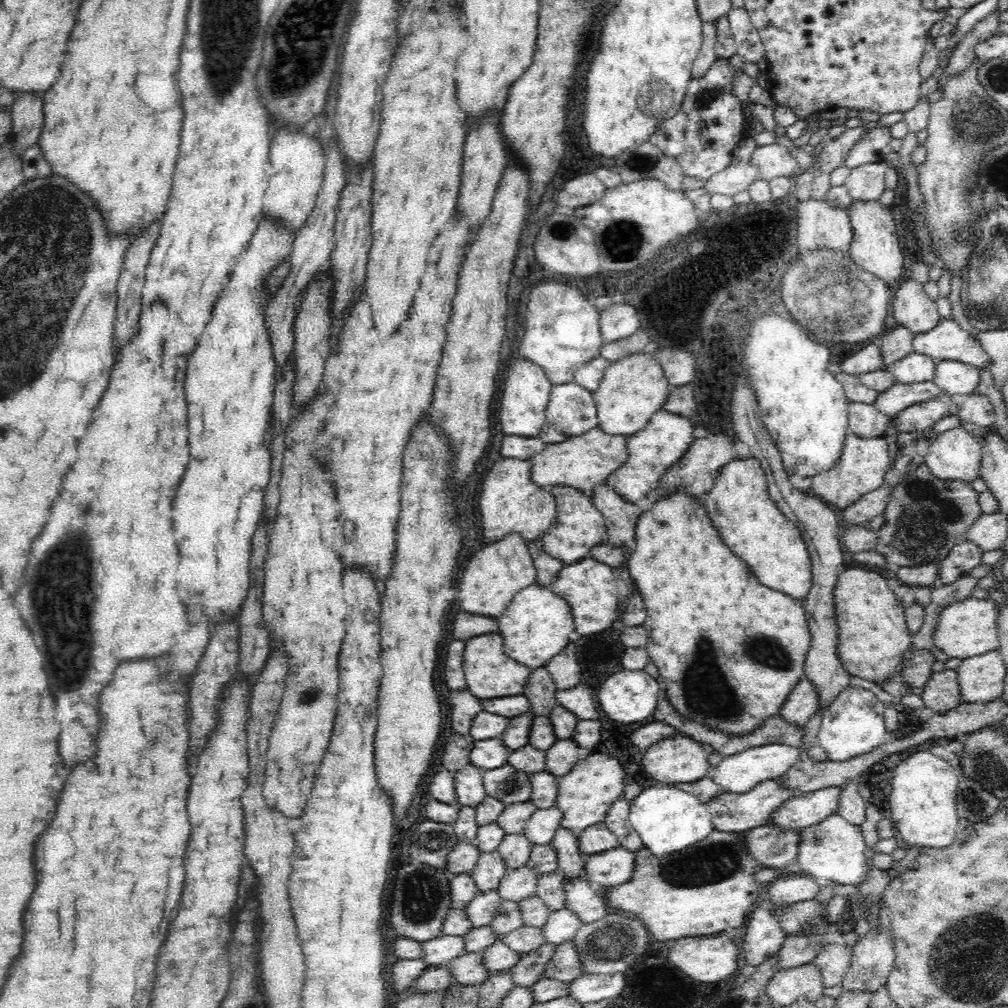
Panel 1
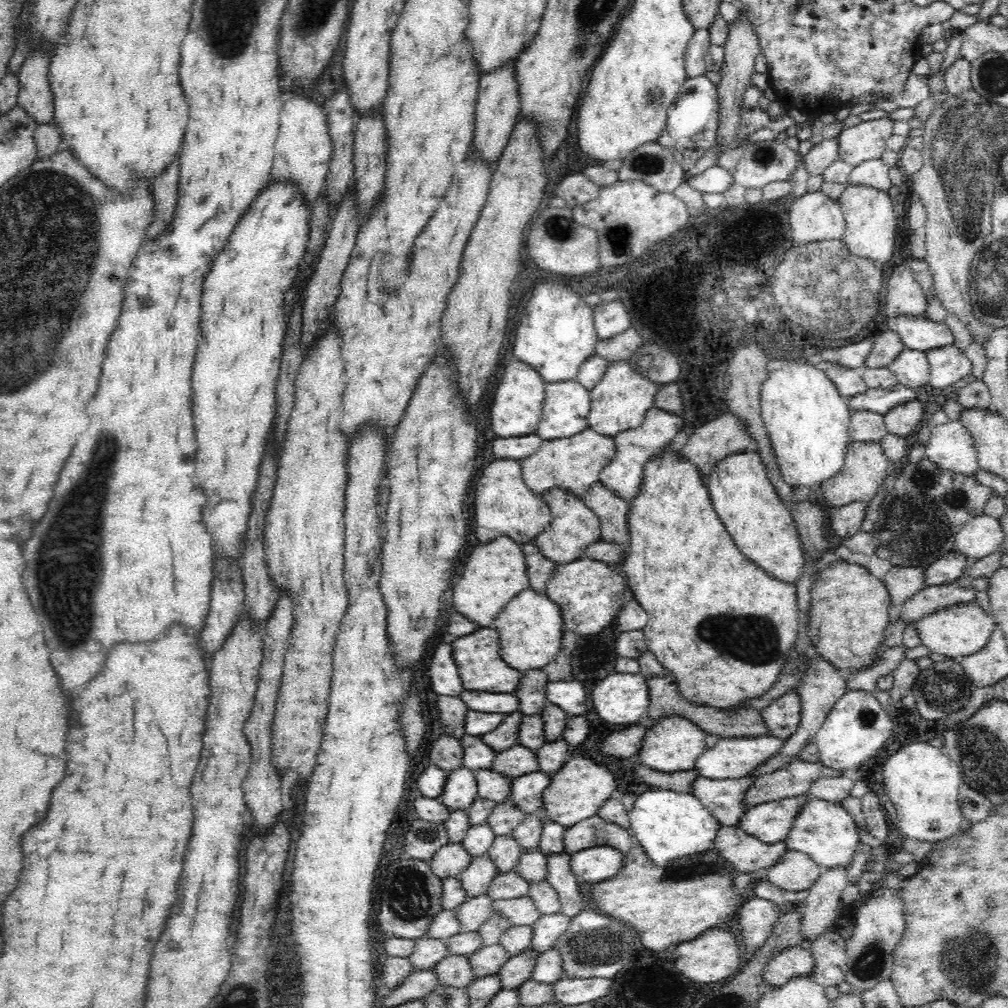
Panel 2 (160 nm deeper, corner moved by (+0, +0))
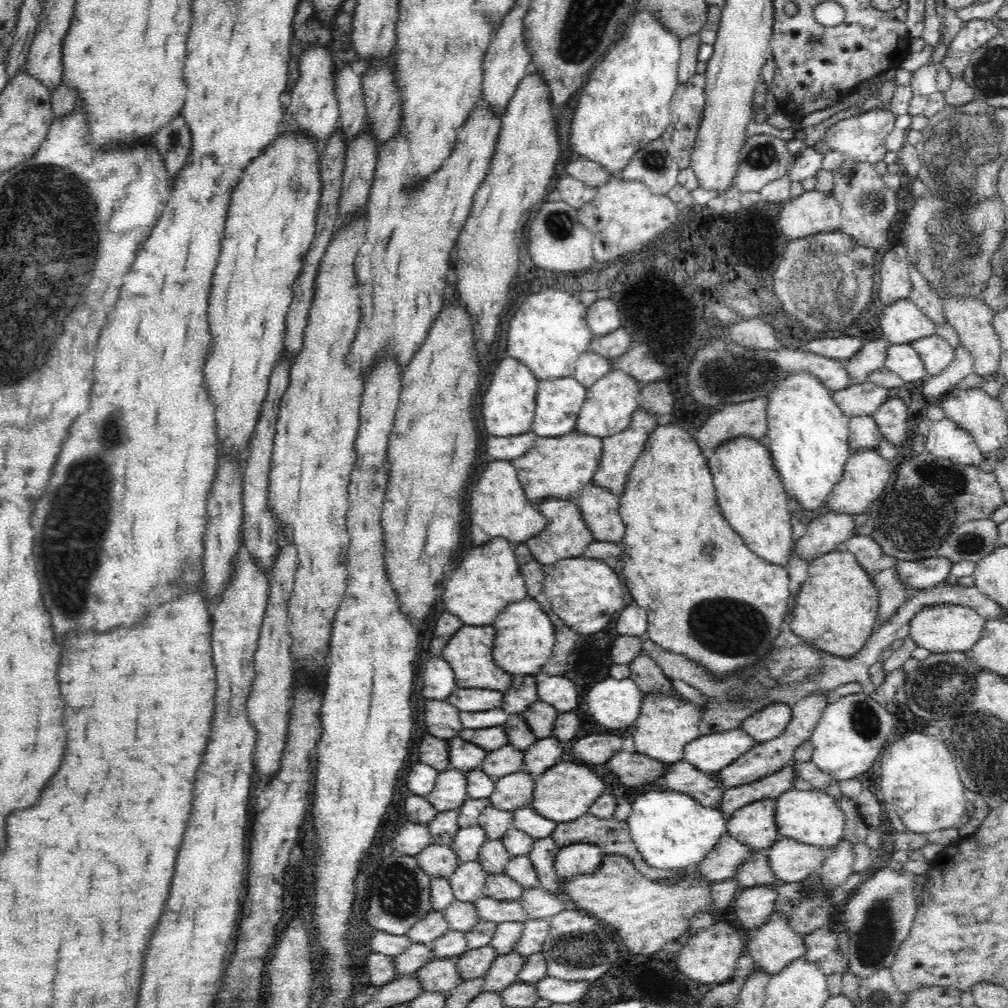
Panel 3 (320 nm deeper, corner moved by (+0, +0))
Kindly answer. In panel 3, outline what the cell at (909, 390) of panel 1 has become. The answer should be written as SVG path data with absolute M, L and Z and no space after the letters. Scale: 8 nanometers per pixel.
M868 381L852 384L845 391L834 391L833 398L848 417L872 415L880 408L880 404L890 400L888 389Z

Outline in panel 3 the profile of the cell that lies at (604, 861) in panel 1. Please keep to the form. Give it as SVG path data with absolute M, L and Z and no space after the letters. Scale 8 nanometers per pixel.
M578 843L558 848L555 859L554 869L556 875L565 879L598 872L600 863L606 852L594 844Z

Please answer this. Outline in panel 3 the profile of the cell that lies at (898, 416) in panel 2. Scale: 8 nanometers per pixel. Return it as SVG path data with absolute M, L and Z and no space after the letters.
M890 398L872 414L883 440L902 447L908 436L908 408L900 398Z

